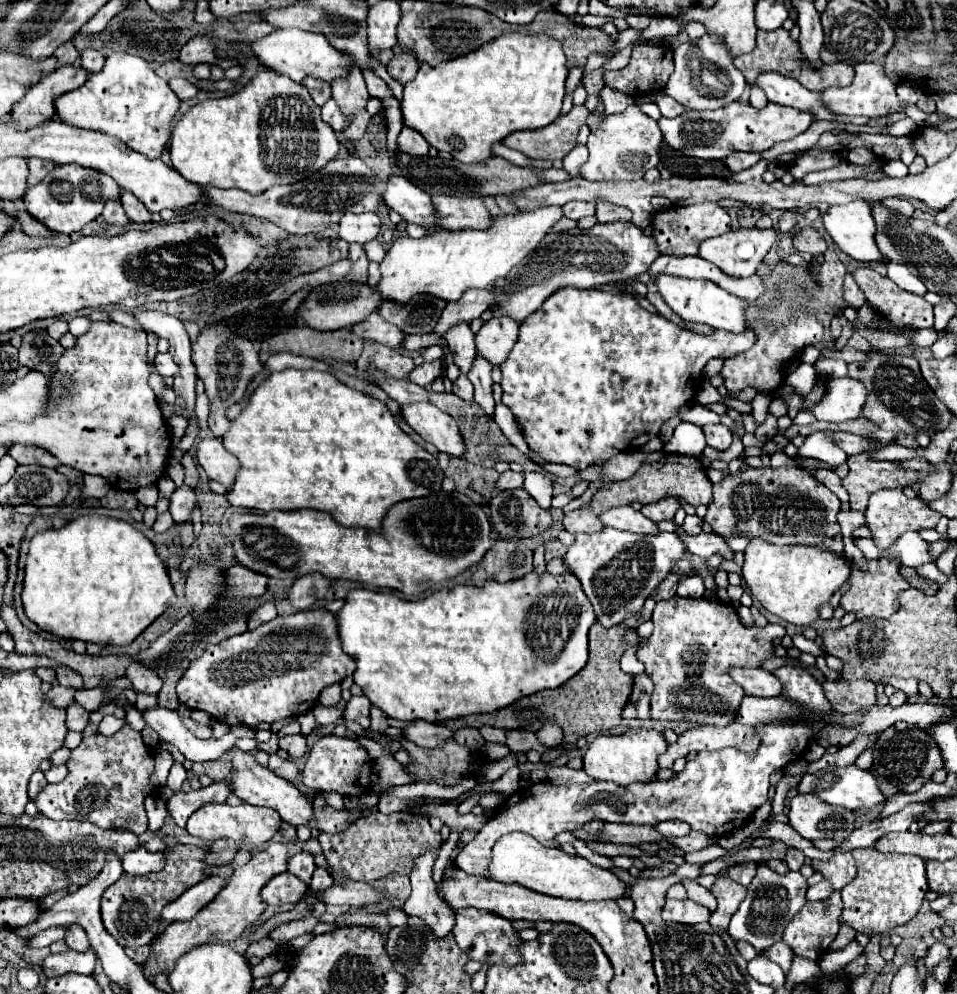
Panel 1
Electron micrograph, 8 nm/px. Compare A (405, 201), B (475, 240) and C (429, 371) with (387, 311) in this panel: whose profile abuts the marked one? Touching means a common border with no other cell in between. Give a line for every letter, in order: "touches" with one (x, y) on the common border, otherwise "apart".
A: apart
B: touches (413, 297)
C: apart

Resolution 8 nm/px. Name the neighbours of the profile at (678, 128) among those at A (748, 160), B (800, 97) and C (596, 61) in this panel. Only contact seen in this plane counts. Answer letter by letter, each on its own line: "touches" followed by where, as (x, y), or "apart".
A: touches (743, 151)
B: touches (794, 108)
C: apart

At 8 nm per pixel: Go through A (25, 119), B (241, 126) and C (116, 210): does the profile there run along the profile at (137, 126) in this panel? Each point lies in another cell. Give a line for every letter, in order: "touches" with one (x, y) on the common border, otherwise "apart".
A: touches (66, 92)
B: touches (170, 134)
C: apart

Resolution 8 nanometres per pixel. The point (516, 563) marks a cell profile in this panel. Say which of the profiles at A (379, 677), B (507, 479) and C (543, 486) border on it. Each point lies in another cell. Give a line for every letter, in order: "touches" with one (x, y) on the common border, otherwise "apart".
A: touches (499, 580)
B: apart
C: apart

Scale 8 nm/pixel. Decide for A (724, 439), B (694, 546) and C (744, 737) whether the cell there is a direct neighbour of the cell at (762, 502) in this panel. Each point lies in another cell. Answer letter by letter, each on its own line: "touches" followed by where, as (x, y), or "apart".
A: apart
B: touches (718, 534)
C: apart

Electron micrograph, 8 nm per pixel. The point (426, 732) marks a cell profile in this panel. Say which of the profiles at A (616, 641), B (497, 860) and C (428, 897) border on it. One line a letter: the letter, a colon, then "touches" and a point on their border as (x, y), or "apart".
A: touches (447, 727)
B: apart
C: apart

